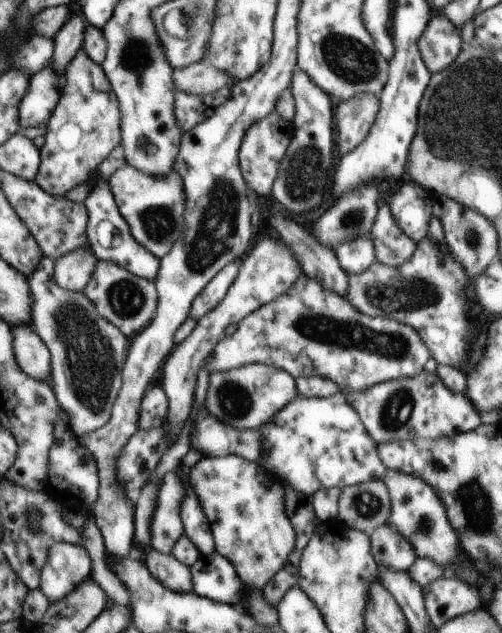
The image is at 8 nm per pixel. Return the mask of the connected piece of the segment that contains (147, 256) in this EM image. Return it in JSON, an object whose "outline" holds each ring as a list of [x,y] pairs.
{"outline":[[[93,172],[89,182],[92,183],[93,190],[84,204],[89,211],[90,247],[99,260],[118,263],[119,266],[126,267],[131,274],[154,281],[158,276],[159,268],[161,268],[161,259],[157,258],[147,247],[139,244],[134,235],[131,234],[128,222],[120,214],[120,208],[108,180],[98,177],[98,174]]]}

